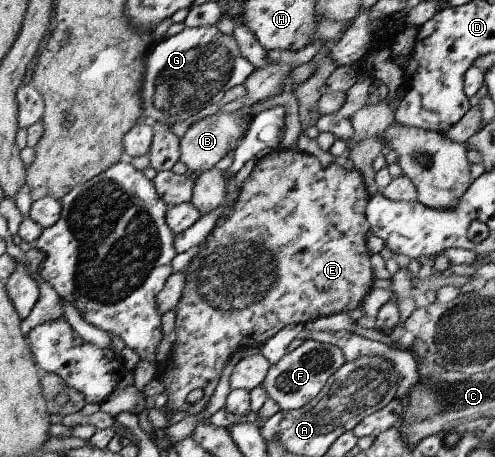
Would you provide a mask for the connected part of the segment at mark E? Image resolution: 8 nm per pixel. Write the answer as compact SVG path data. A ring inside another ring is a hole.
M298 149L274 150L256 161L230 213L218 221L199 247L200 253L183 269L187 278L175 308L176 327L168 358L172 367L166 375L159 374L172 411L184 411L187 415L202 413L219 383L228 357L239 349L263 345L288 325L306 325L314 319L338 313L348 313L355 323L358 322L376 280L366 245L369 197L360 171L346 170L336 163L322 167L315 155ZM195 389L202 389L203 397L196 403L188 403L186 398Z

